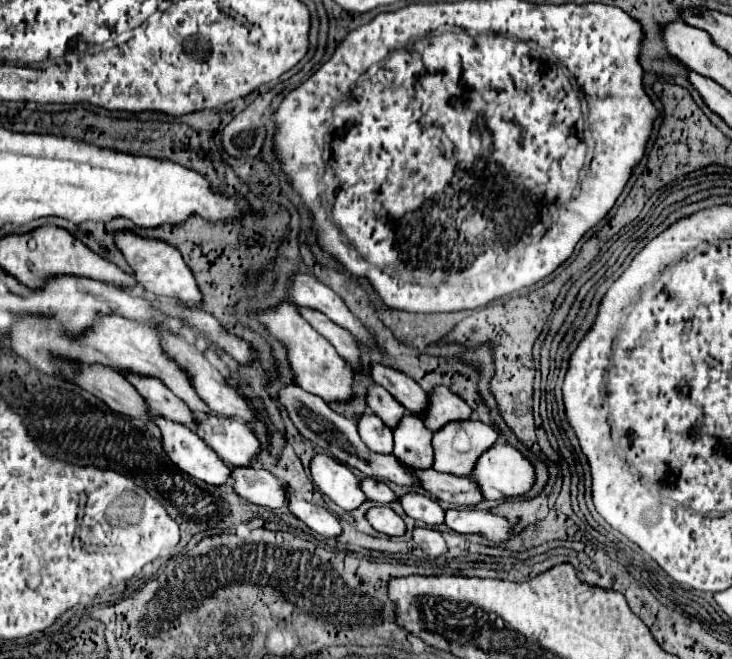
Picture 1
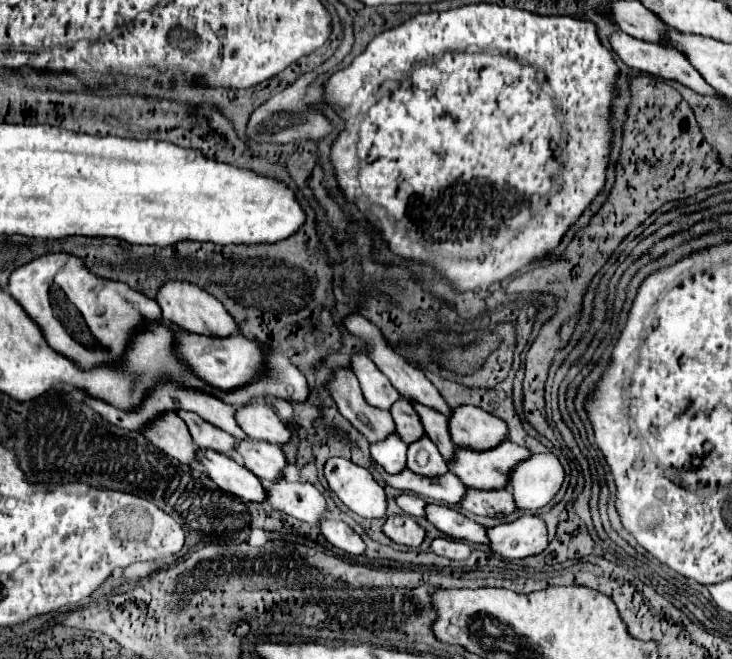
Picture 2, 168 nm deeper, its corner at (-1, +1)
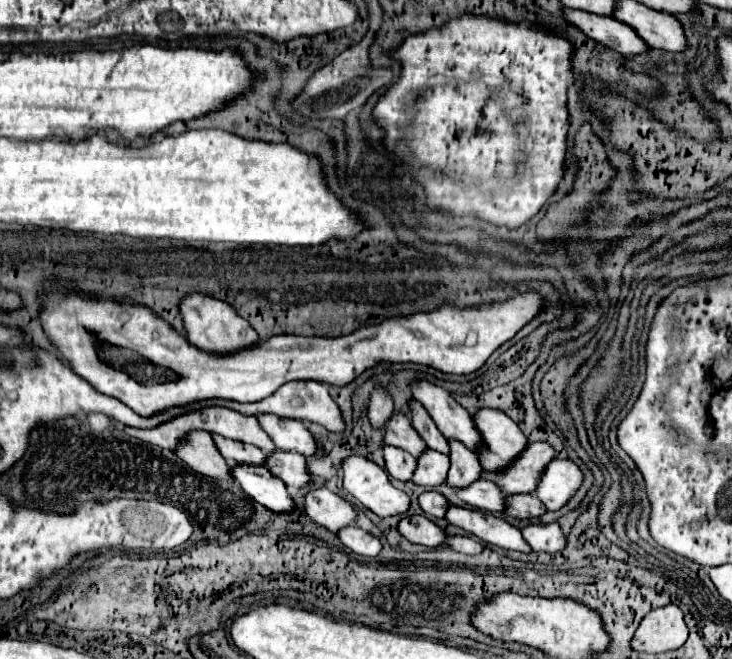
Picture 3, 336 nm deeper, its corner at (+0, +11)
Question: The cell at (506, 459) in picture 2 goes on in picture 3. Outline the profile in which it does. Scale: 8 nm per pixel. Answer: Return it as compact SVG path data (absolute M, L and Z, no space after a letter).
M529 442L529 448L509 464L509 468L501 468L501 472L481 470L481 480L493 480L493 484L501 484L505 494L519 494L519 492L533 492L543 472L545 464L555 456L553 448L545 442Z

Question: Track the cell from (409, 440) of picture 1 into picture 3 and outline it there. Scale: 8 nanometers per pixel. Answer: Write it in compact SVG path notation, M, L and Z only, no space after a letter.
M427 448L427 452L423 452L417 458L413 482L423 484L423 486L439 486L445 482L447 470L449 470L449 456Z

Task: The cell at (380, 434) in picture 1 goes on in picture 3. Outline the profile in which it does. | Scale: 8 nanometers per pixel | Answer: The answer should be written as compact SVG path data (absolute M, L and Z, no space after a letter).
M383 446L383 458L385 458L385 468L393 478L411 480L417 460L413 460L409 452L393 448L393 446Z

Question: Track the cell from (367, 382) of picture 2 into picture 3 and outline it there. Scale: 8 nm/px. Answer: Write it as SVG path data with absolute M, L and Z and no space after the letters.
M375 388L369 396L369 422L373 428L381 428L393 412L393 396L387 388Z

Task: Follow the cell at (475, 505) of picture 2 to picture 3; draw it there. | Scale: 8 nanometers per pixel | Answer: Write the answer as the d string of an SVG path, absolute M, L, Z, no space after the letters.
M507 494L505 496L505 508L501 514L525 520L525 518L537 518L545 510L547 508L533 494Z

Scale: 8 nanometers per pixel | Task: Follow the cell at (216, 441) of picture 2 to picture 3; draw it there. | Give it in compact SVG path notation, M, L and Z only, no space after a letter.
M213 436L217 450L225 460L235 466L235 464L263 464L267 454L261 452L261 448L251 446L251 444L241 444L239 440L225 440L225 436Z

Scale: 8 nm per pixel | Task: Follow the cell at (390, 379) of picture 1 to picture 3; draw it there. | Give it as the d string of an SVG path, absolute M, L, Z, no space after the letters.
M447 440L447 444L449 444L449 460L451 460L451 468L447 476L449 486L465 488L479 478L481 472L479 458L473 450L465 448L465 444L461 444L459 440Z

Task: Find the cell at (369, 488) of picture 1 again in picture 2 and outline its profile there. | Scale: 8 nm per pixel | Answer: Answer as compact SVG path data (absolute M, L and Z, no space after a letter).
M400 494L396 500L398 500L398 506L400 506L406 514L416 516L416 518L424 518L424 516L426 516L424 508L428 506L428 502L426 502L424 498L414 496L414 494Z

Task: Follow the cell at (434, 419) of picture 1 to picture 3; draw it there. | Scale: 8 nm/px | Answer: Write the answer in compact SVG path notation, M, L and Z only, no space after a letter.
M487 408L475 412L473 422L481 432L481 440L485 440L485 444L477 444L475 450L485 470L505 468L527 446L527 438L505 412Z

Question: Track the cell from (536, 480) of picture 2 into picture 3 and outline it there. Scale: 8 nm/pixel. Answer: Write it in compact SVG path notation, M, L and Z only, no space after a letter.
M553 458L551 464L545 466L545 472L541 472L541 480L533 494L547 506L547 510L557 510L579 488L581 476L581 470L569 458Z

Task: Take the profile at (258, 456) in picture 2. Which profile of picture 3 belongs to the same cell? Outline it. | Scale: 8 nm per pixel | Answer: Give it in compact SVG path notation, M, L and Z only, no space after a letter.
M279 448L267 456L265 466L273 476L283 480L289 486L303 486L309 482L309 474L305 468L305 456L297 452L281 452Z

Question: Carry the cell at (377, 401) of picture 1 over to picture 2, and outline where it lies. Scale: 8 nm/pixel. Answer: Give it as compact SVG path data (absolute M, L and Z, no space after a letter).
M398 400L394 406L392 406L392 418L396 422L396 430L398 430L398 436L406 442L406 444L412 444L412 442L418 442L426 432L424 432L424 426L420 422L420 416L416 414L414 406L406 400Z

